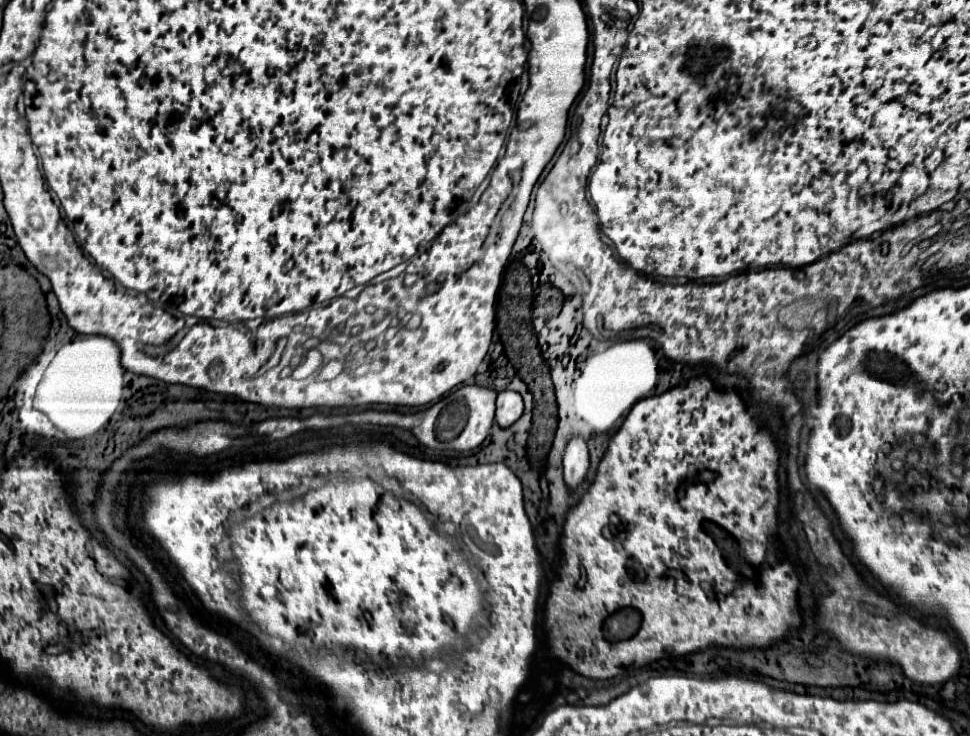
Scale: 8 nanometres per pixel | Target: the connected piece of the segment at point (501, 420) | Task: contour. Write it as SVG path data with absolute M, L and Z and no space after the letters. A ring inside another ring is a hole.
M504 390L496 396L496 422L500 428L512 426L524 412L524 402L518 392Z

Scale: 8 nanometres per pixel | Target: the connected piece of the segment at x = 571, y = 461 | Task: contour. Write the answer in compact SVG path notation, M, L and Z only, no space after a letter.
M572 436L568 440L562 464L564 464L564 480L566 480L566 484L570 488L576 488L584 480L584 476L588 472L588 466L590 466L588 448L586 448L584 438Z

